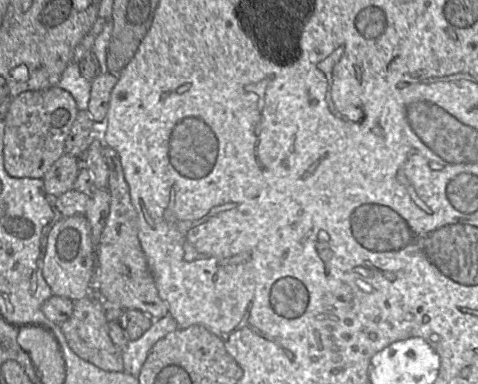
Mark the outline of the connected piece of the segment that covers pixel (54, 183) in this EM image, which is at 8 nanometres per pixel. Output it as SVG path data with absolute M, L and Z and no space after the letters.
M64 153L53 163L43 177L46 191L58 197L73 189L78 171L76 158Z

